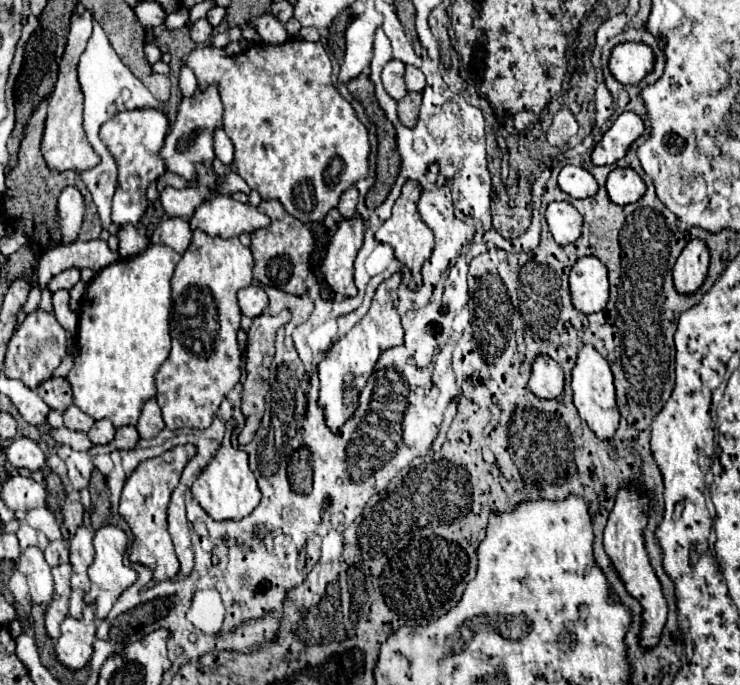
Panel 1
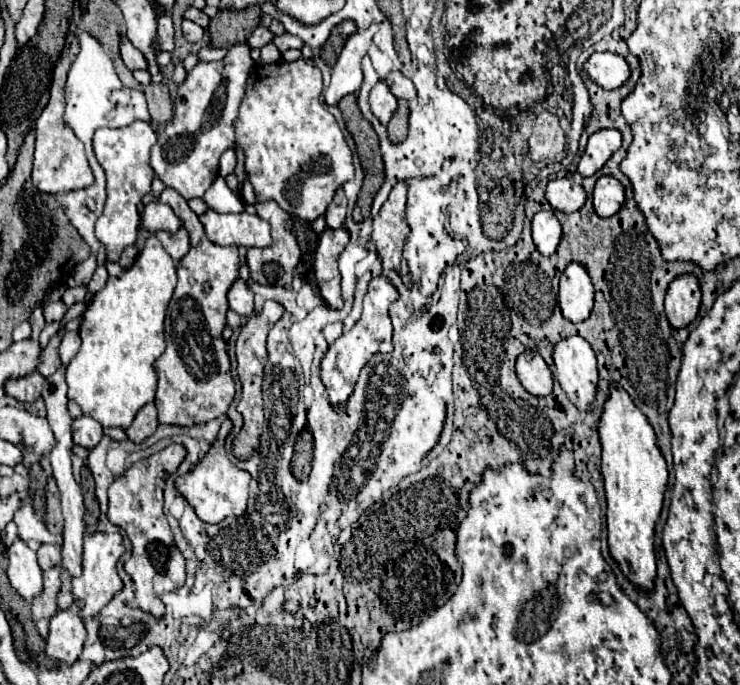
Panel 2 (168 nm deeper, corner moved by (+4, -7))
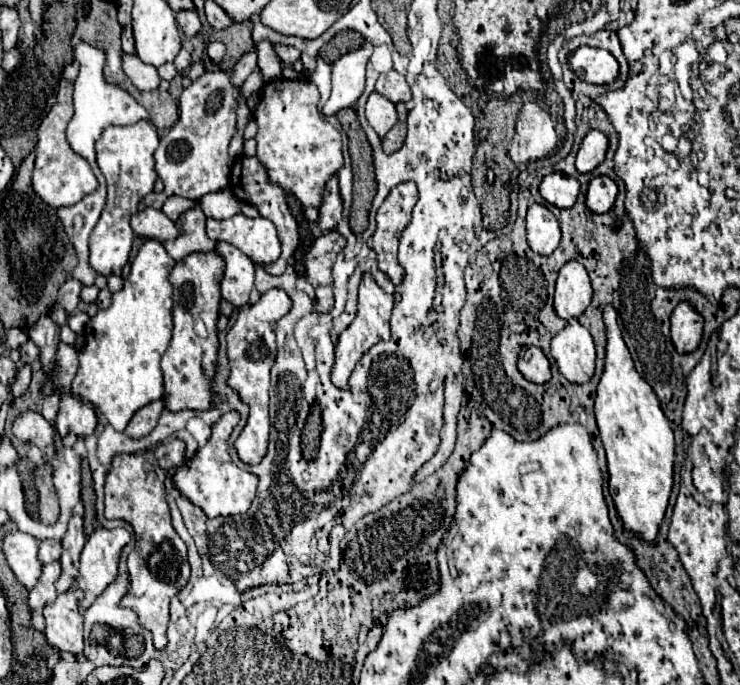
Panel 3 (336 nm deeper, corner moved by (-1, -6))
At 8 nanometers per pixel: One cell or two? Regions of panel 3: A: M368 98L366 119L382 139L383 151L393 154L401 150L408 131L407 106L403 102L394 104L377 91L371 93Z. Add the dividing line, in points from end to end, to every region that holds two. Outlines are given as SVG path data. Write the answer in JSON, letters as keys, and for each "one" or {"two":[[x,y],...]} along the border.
{"A":{"two":[[396,105],[397,119],[382,139]]}}

